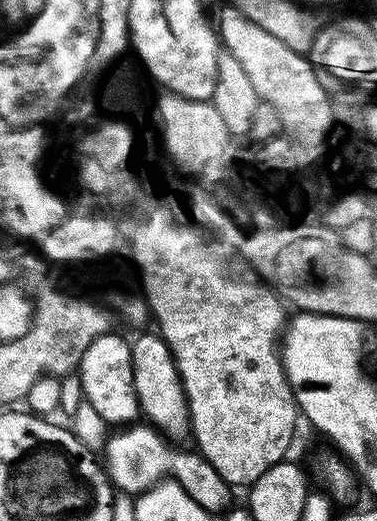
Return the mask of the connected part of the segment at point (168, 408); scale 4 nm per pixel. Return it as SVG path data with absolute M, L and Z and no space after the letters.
M153 335L152 337L139 337L132 342L131 346L131 379L140 414L160 434L168 438L179 437L182 433L184 436L189 429L187 406L171 354L167 352L167 346Z

